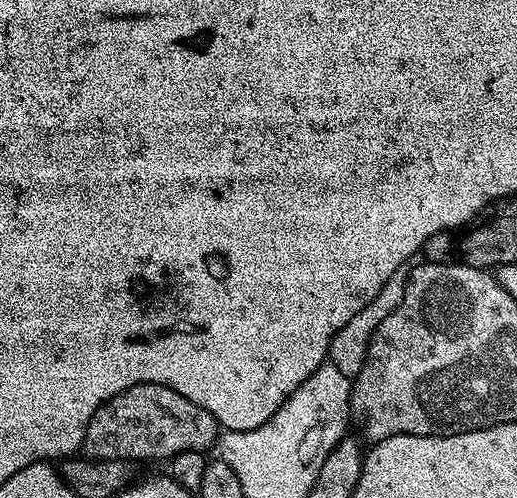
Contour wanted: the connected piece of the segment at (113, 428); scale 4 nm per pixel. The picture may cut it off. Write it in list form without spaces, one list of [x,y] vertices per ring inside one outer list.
[[[143,383],[115,395],[91,415],[83,453],[94,461],[164,462],[178,447],[206,447],[218,437],[219,426],[211,411],[199,407],[199,403],[191,403],[191,399],[183,399],[171,387]]]

